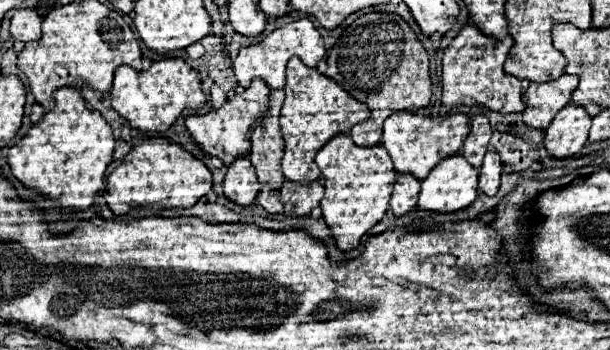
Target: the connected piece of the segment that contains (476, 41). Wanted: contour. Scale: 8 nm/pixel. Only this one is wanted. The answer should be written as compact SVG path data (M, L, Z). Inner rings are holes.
M465 24L459 34L451 40L451 44L443 52L443 70L441 70L441 82L443 82L443 104L455 106L455 104L481 104L489 110L497 112L523 112L525 102L521 94L527 90L529 80L519 80L513 74L507 74L503 70L503 62L511 50L513 42L509 36L505 38L489 38L487 34L481 34L477 26Z

